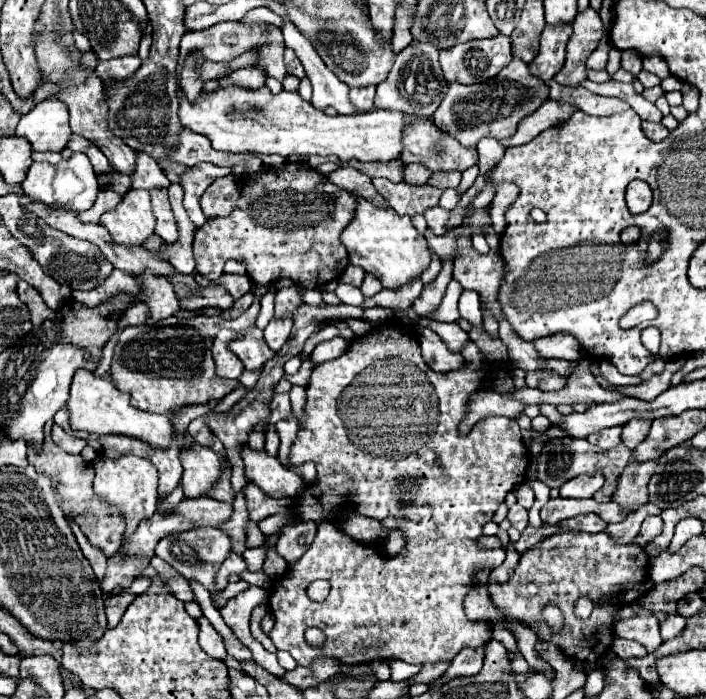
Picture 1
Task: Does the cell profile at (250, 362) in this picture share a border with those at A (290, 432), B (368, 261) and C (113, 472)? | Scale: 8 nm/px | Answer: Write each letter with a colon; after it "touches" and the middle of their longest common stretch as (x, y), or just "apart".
A: apart
B: apart
C: apart

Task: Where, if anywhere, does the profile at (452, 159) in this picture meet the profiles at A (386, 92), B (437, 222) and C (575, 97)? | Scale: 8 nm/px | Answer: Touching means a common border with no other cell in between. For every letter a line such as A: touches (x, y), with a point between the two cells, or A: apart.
A: touches (422, 117)
B: apart
C: apart

